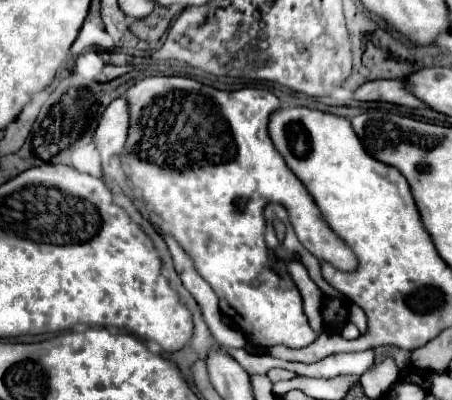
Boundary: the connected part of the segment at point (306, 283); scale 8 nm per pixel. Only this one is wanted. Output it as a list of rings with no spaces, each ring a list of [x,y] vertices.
[[[282,259],[288,267],[288,273],[292,277],[292,281],[296,284],[303,299],[303,309],[310,321],[310,327],[315,333],[320,333],[320,327],[322,327],[322,315],[320,315],[320,309],[322,309],[323,293],[319,287],[310,279],[306,267],[302,267],[300,261],[296,259]]]

